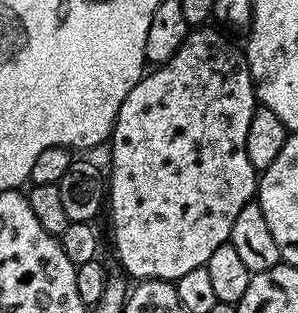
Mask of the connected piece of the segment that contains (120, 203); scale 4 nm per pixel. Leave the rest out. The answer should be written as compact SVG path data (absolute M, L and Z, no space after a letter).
M204 26L191 31L188 31L187 37L183 40L183 47L177 50L177 54L173 54L173 58L166 61L164 64L158 65L154 69L156 72L148 71L143 79L137 82L137 86L133 86L133 90L129 90L129 94L125 98L125 102L121 102L121 110L115 119L115 126L111 130L109 137L109 149L111 148L111 172L109 168L109 212L111 208L111 240L115 243L115 256L119 259L119 264L124 268L122 271L126 273L132 281L138 282L141 280L170 280L172 282L179 280L181 274L189 274L189 270L197 270L207 265L209 262L209 254L213 254L213 250L217 250L217 246L228 243L231 239L231 231L233 230L233 222L237 222L237 214L241 214L241 210L245 210L247 204L252 203L257 196L257 171L250 164L249 151L246 149L246 138L250 136L250 126L254 120L254 112L257 107L255 98L255 79L251 76L249 70L249 62L247 61L247 53L242 47L239 48L231 40L226 40L219 32L214 32L211 26Z

